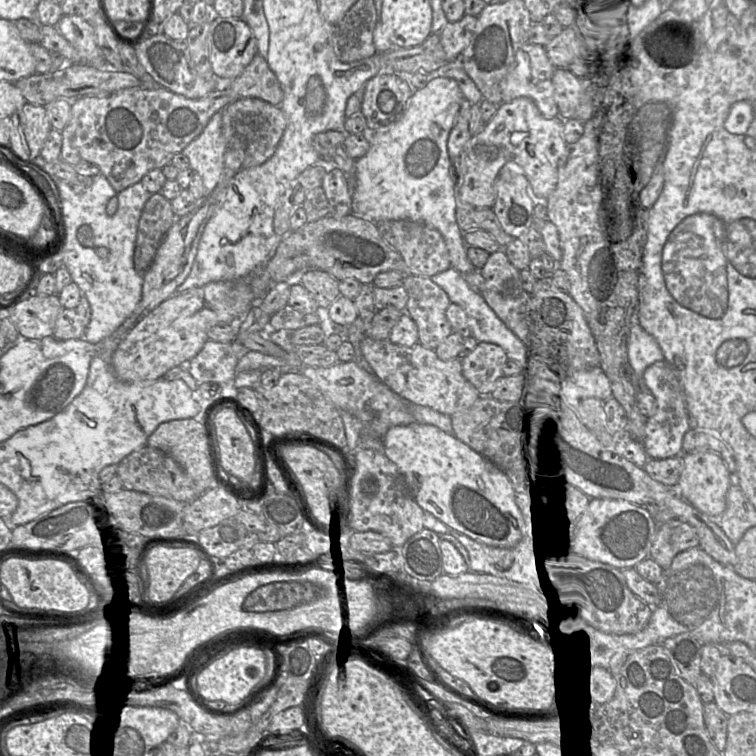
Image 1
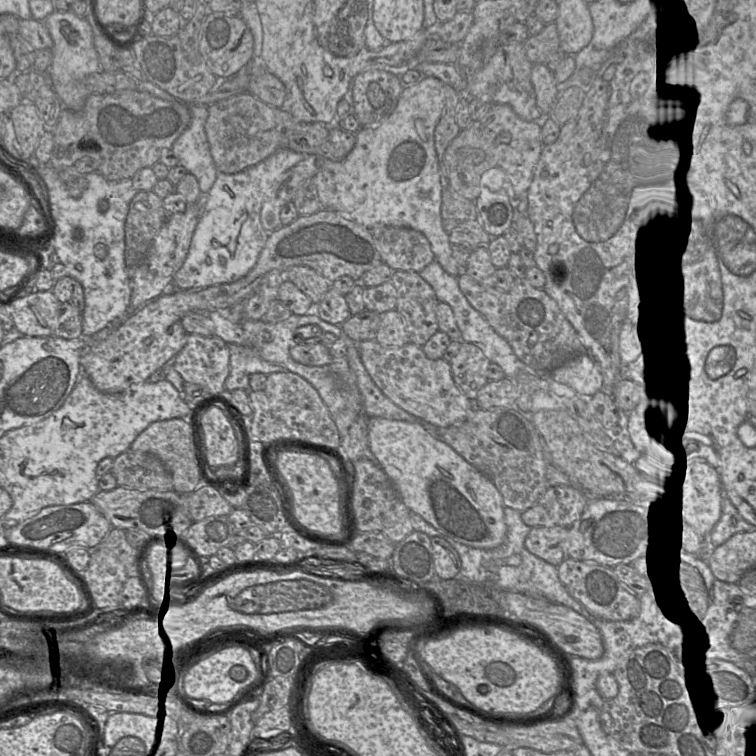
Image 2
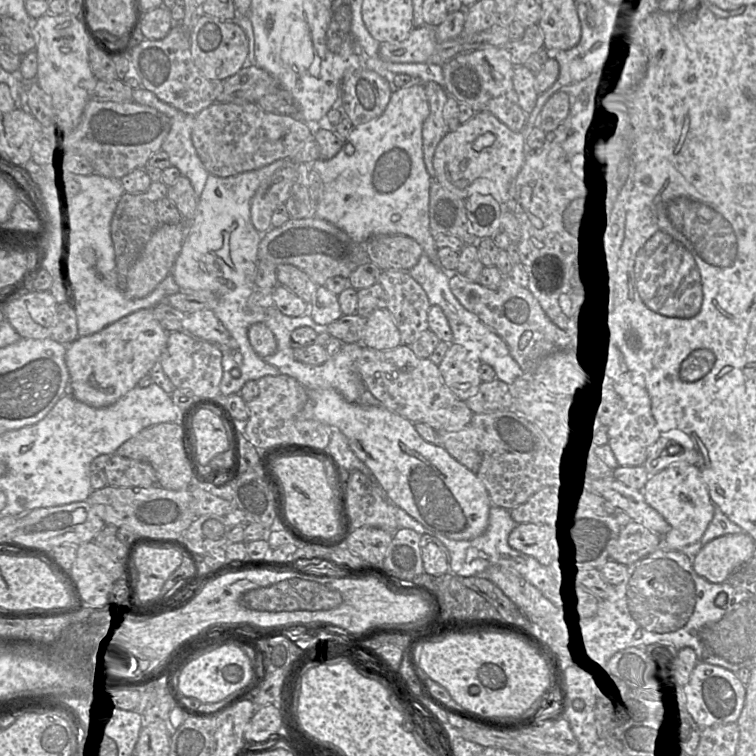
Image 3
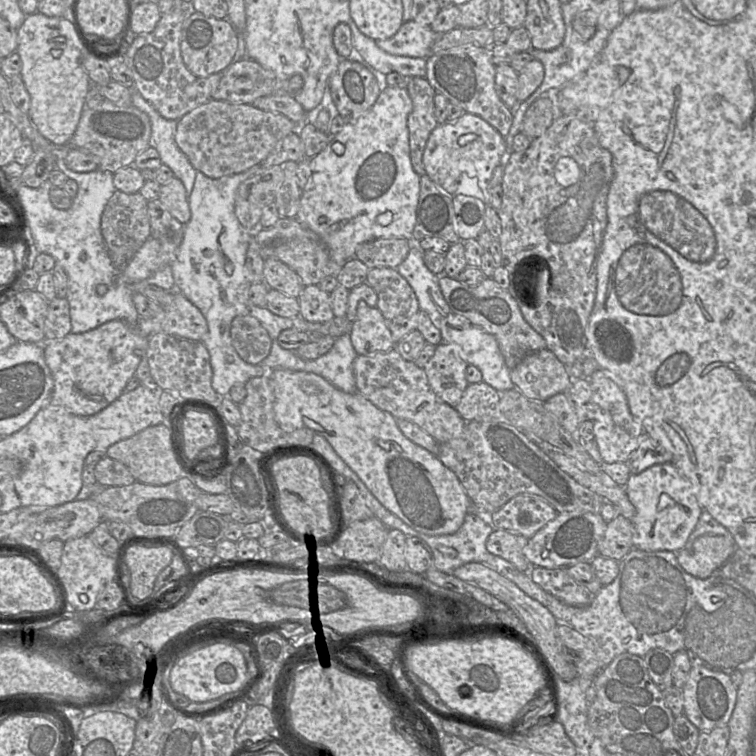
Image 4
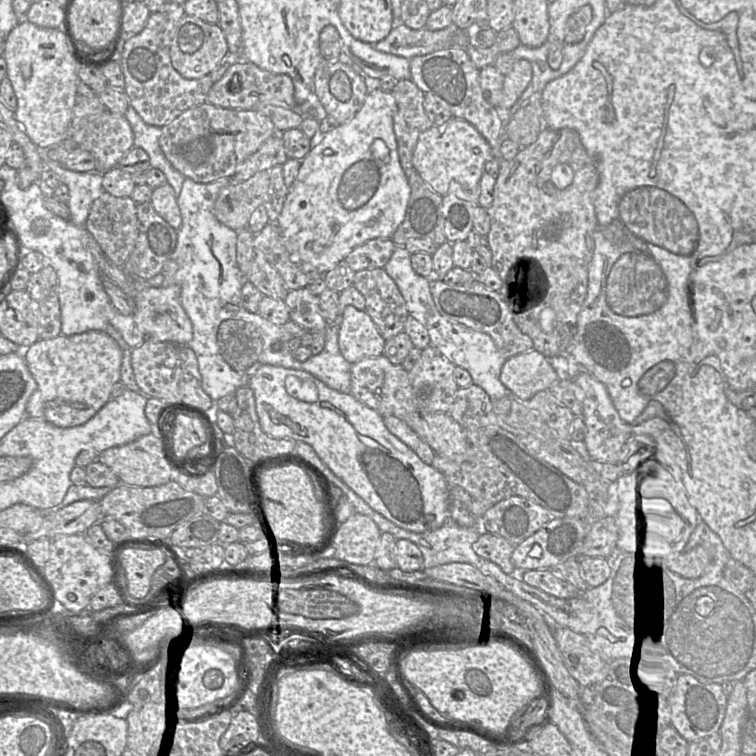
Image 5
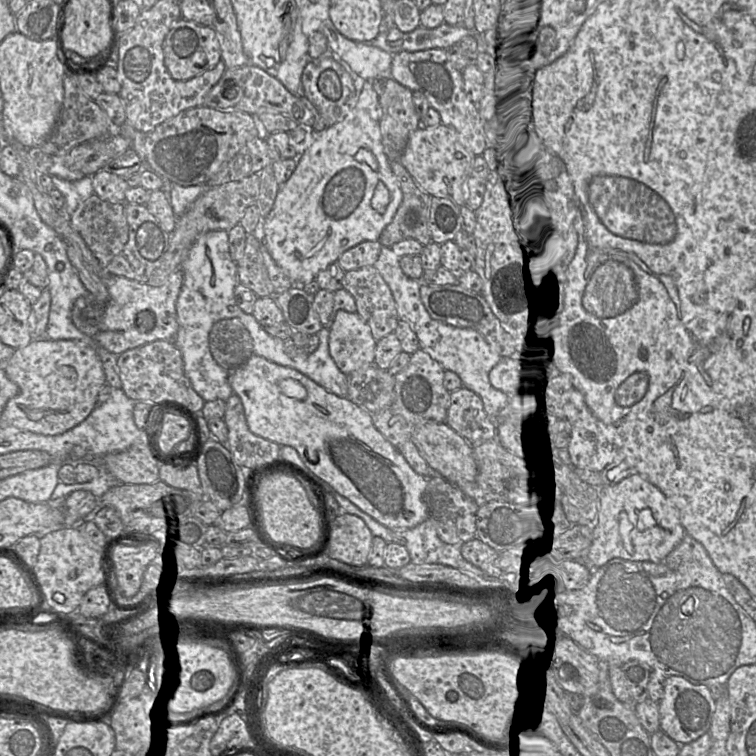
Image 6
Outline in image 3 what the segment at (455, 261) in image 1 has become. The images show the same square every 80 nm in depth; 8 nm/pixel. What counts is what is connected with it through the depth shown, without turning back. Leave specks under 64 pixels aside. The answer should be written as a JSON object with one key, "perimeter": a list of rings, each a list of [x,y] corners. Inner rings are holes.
{"perimeter":[[[422,84],[396,88],[382,115],[355,126],[345,138],[345,144],[337,155],[331,159],[313,160],[313,169],[320,174],[323,181],[323,194],[316,204],[314,216],[344,230],[356,242],[364,242],[380,235],[409,236],[422,246],[431,262],[441,268],[438,249],[429,227],[431,176],[423,158],[422,127],[429,113],[429,102]]]}

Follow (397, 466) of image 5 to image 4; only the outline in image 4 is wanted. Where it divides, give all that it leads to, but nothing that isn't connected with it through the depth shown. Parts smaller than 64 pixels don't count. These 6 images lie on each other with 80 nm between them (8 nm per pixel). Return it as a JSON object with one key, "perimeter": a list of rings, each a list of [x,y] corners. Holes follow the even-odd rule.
{"perimeter":[[[273,369],[268,371],[268,375],[275,394],[275,421],[281,429],[294,431],[309,428],[323,435],[377,500],[414,530],[437,536],[453,534],[460,529],[466,515],[472,510],[472,502],[459,479],[444,466],[437,455],[409,440],[399,429],[393,415],[381,410],[357,392],[345,393],[311,372]]]}

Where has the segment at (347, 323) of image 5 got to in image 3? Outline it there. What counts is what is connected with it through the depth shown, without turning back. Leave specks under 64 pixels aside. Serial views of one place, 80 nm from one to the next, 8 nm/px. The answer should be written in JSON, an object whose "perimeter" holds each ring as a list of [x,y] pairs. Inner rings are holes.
{"perimeter":[[[387,308],[376,309],[366,317],[360,345],[377,350],[388,350],[400,343],[400,332]]]}

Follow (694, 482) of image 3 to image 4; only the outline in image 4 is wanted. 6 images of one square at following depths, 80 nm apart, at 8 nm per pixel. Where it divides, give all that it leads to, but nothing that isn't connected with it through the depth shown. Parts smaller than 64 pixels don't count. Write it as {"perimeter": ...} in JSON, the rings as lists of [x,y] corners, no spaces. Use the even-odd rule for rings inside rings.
{"perimeter":[[[659,464],[632,474],[624,489],[635,508],[635,515],[631,519],[634,526],[634,549],[678,552],[686,547],[703,508],[689,480],[673,464]]]}

